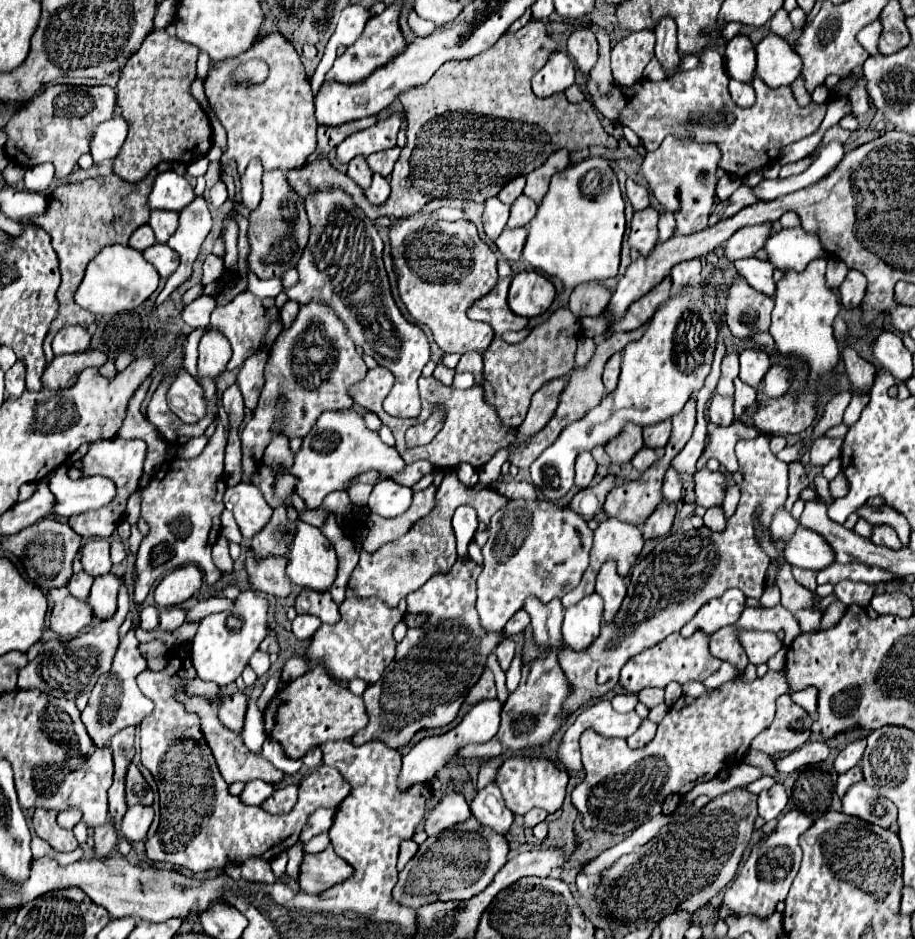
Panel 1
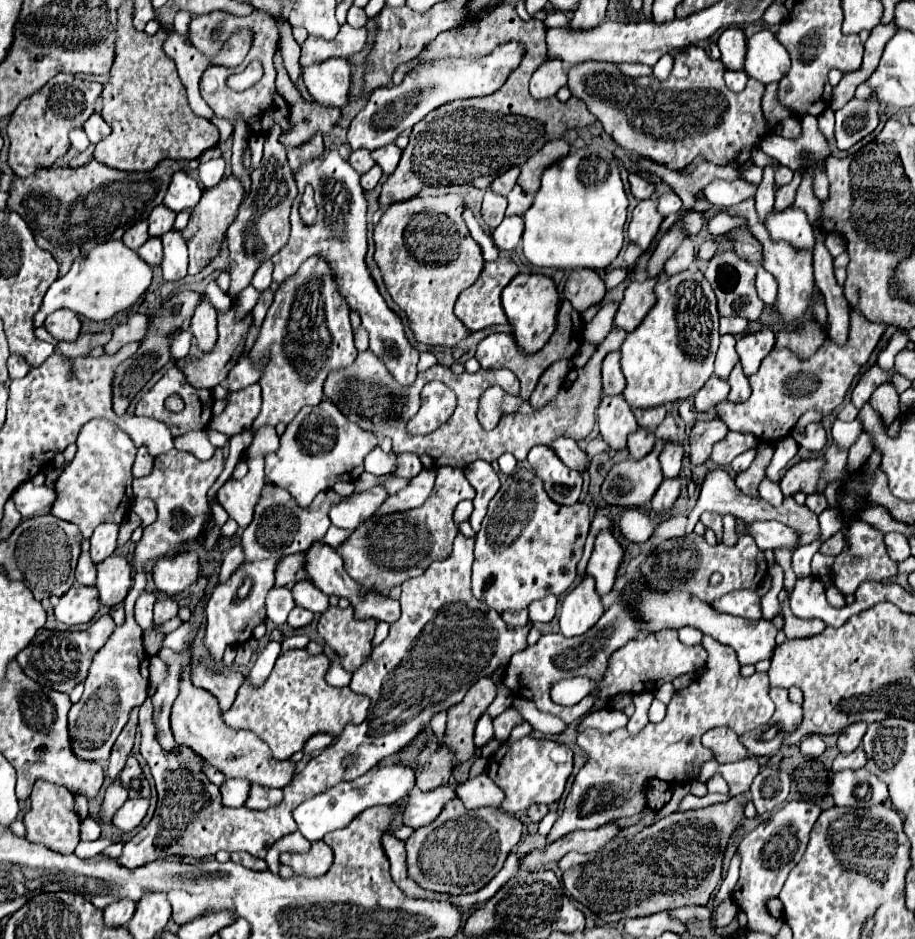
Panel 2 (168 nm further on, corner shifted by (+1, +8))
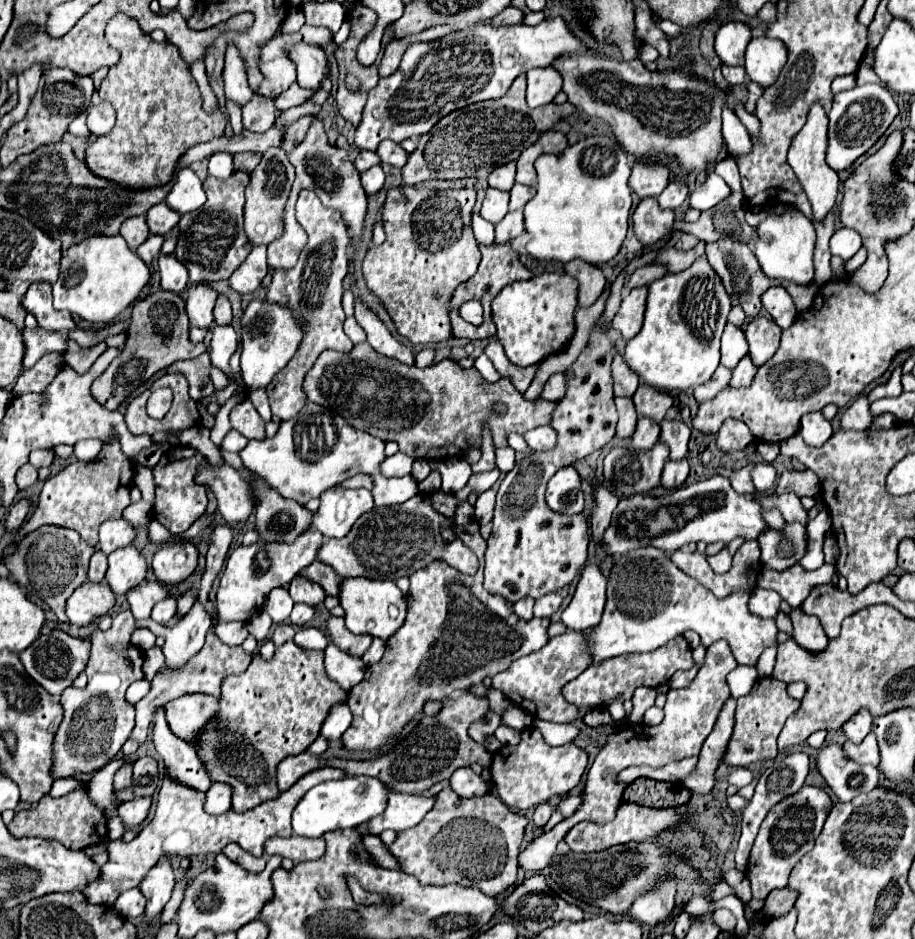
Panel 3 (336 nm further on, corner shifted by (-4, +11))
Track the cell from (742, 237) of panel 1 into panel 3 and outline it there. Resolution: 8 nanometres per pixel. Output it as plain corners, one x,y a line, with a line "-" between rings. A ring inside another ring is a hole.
699,242
693,250
687,250
687,252
679,252
675,248
669,248
663,254
659,254
655,258
655,262
665,264
669,268
669,272
681,272
683,268
689,268
697,258
705,256
705,244
707,242

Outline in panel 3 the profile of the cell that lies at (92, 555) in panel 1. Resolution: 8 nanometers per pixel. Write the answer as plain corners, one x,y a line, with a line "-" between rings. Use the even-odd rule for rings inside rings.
123,518
107,520
99,528
99,548
105,554
111,554
117,548
129,546
133,542
133,538
135,538
135,530

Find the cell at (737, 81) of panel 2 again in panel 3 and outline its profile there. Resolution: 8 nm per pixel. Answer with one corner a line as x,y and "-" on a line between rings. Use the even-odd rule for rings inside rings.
723,66
723,76
725,76
725,80
731,86
743,84
743,80
745,80
745,68
743,66

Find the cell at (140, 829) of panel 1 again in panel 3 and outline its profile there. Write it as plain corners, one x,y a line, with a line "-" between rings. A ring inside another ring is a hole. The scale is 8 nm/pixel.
151,798
127,800
127,802
123,802
119,806
119,818
123,820
123,824
127,828
135,828
135,826
139,826
147,818
149,806
151,806

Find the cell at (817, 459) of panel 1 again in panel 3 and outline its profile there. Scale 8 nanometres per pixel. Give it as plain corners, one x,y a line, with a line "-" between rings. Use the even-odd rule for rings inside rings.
809,412
801,418
799,434
809,446
823,446
833,432
831,432
831,424
823,418
821,412

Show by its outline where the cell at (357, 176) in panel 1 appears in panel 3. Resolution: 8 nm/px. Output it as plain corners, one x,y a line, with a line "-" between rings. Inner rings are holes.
361,150
359,152
359,156
355,158
355,168
359,170
359,172
365,172
365,170
369,170
371,166
375,166
375,164
379,164
381,160
379,160
379,156
377,156
377,152
371,152
371,150

